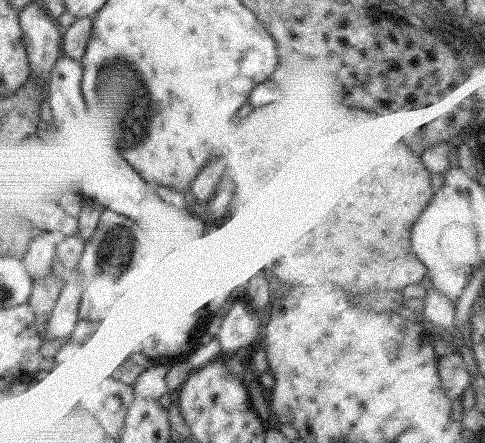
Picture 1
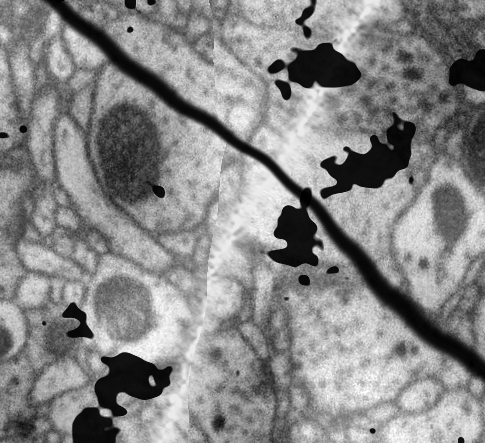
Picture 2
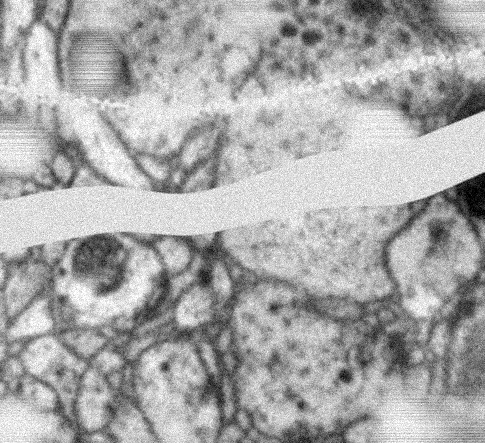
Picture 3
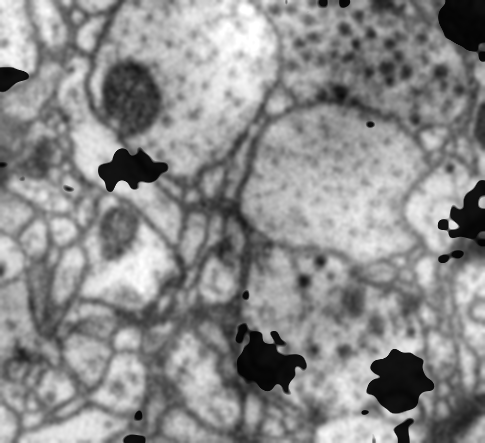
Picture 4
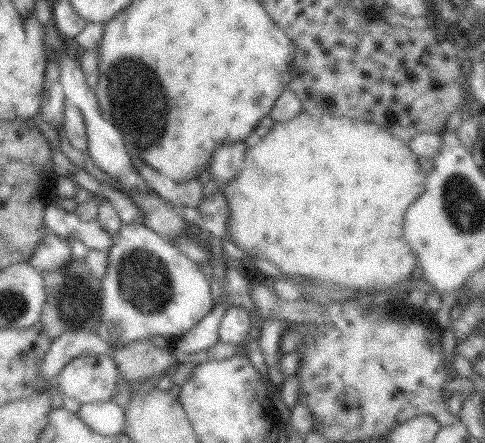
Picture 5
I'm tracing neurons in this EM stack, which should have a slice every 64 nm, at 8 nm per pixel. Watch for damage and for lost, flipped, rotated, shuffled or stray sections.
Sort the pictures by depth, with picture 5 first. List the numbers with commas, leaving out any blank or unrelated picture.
5, 2, 3, 1, 4

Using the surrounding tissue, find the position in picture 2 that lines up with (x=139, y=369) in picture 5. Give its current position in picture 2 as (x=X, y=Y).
(x=122, y=399)

